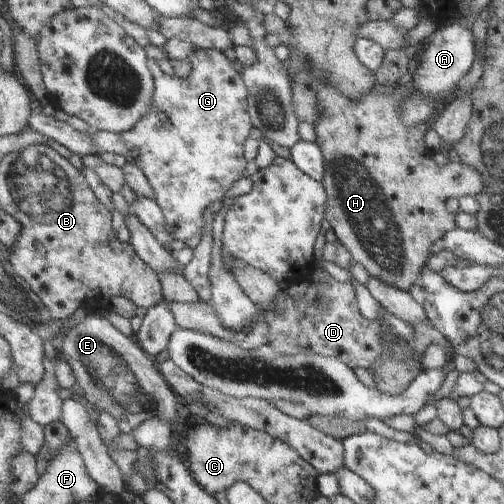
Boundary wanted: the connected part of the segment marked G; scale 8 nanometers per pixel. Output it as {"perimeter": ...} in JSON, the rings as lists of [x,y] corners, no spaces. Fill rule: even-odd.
{"perimeter":[[[197,47],[197,50],[191,50],[185,60],[189,63],[190,73],[180,78],[165,74],[156,59],[149,59],[149,68],[152,68],[156,80],[151,112],[127,132],[94,131],[91,140],[99,154],[120,154],[126,162],[133,162],[143,170],[153,186],[157,204],[163,210],[165,222],[169,226],[167,230],[171,230],[175,240],[185,242],[185,246],[192,249],[203,236],[201,214],[207,204],[215,198],[221,198],[235,180],[246,176],[247,162],[239,162],[239,146],[249,136],[252,124],[247,111],[248,89],[245,88],[244,77],[231,68],[231,61],[222,52]]]}

